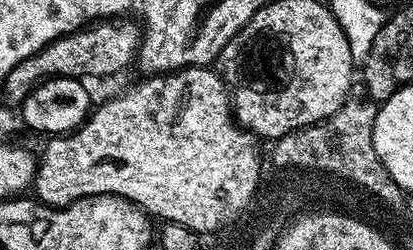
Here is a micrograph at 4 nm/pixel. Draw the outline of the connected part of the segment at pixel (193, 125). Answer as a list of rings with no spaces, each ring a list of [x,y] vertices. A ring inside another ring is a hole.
[[[210,66],[206,67],[183,67],[179,71],[169,71],[162,75],[148,75],[146,77],[140,78],[140,83],[135,83],[132,85],[128,91],[123,91],[120,95],[115,95],[112,99],[107,99],[103,104],[96,106],[92,110],[91,114],[87,117],[87,122],[79,128],[78,131],[74,133],[68,133],[62,137],[51,137],[46,140],[47,148],[44,149],[43,155],[38,156],[37,166],[35,169],[35,181],[33,184],[34,194],[37,196],[40,203],[45,203],[49,207],[68,207],[70,203],[76,203],[78,199],[88,199],[90,195],[119,195],[123,199],[129,200],[131,203],[135,203],[142,209],[146,211],[148,215],[154,217],[159,221],[166,221],[168,223],[182,223],[184,226],[192,228],[193,231],[197,232],[201,227],[216,227],[219,225],[221,228],[226,228],[230,219],[233,221],[238,220],[239,209],[244,207],[247,204],[248,195],[251,193],[252,188],[255,186],[255,177],[256,177],[256,159],[253,157],[253,147],[257,143],[256,136],[250,133],[248,130],[244,130],[243,127],[236,122],[236,117],[233,114],[233,104],[232,104],[232,94],[228,90],[228,86],[224,83],[224,79],[220,75],[218,70],[212,69]]]

